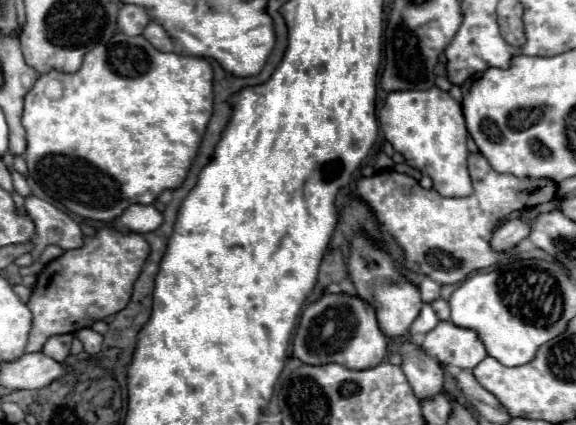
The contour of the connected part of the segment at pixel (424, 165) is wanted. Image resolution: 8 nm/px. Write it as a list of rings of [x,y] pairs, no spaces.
[[[434,86],[430,90],[390,92],[378,120],[394,150],[400,152],[410,166],[428,174],[442,196],[468,196],[472,192],[466,170],[466,122],[460,104],[448,92]]]

